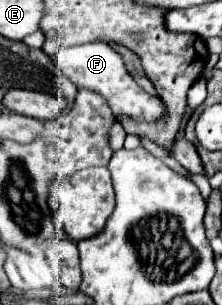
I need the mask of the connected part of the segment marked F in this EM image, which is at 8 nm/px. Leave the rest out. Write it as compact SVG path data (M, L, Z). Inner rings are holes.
M92 41L92 43L84 43L84 45L66 47L58 55L58 63L60 63L64 75L68 75L78 87L86 87L90 91L104 95L108 99L108 105L112 107L114 115L128 115L134 121L154 123L160 117L164 117L164 113L166 113L164 105L158 97L148 95L142 87L138 87L138 83L132 79L132 75L124 67L122 57L108 43Z

